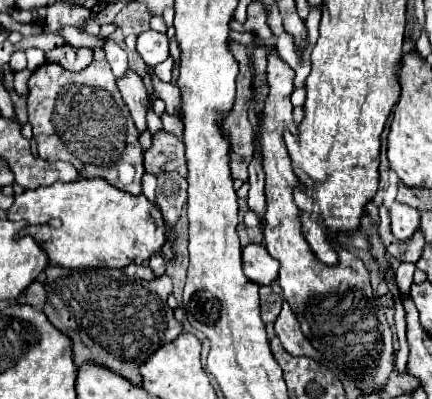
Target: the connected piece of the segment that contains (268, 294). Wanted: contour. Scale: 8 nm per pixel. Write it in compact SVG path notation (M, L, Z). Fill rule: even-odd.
M262 286L260 288L260 304L262 304L262 320L266 324L274 324L280 314L282 296L276 294L270 286Z

